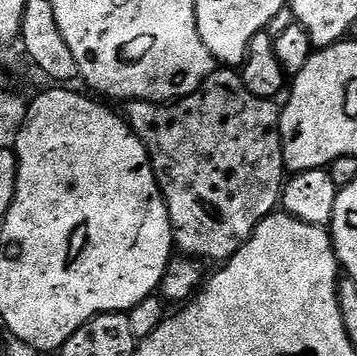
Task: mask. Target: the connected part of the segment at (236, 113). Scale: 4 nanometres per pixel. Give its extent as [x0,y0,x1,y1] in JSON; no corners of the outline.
[123,68,287,262]

